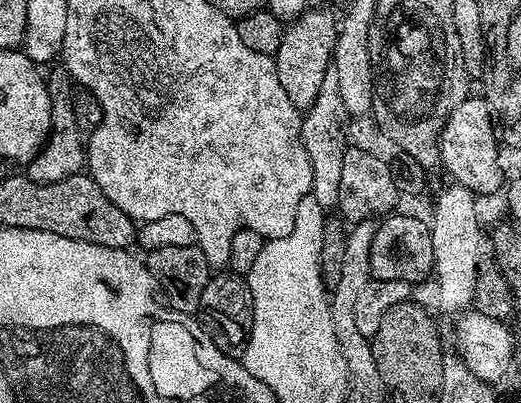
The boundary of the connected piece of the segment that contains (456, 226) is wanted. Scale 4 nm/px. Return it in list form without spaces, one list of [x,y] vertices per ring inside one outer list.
[[[451,183],[434,204],[434,220],[429,221],[434,255],[433,275],[438,275],[438,296],[446,308],[470,308],[474,302],[478,261],[484,255],[482,228],[478,225],[478,204],[475,193]]]

